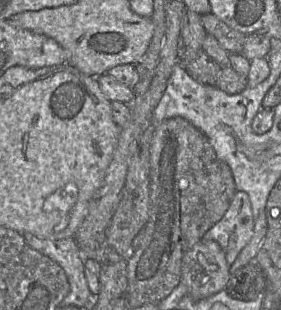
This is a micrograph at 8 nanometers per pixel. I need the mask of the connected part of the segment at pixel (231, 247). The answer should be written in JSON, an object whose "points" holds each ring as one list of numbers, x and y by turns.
{"points":[[238,191,220,221,211,227,201,241,216,241,231,266,254,235,254,216,249,196]]}

